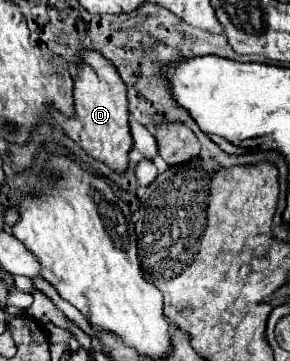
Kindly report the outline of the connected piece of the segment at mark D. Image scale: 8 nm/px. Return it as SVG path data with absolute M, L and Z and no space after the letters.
M81 50L81 58L75 70L77 70L73 72L75 116L69 118L55 108L49 108L49 112L55 124L59 124L69 138L79 142L89 156L105 162L109 168L117 172L125 172L129 162L129 150L133 146L133 140L129 134L129 110L127 110L125 84L117 68L111 66L111 62L97 50Z

